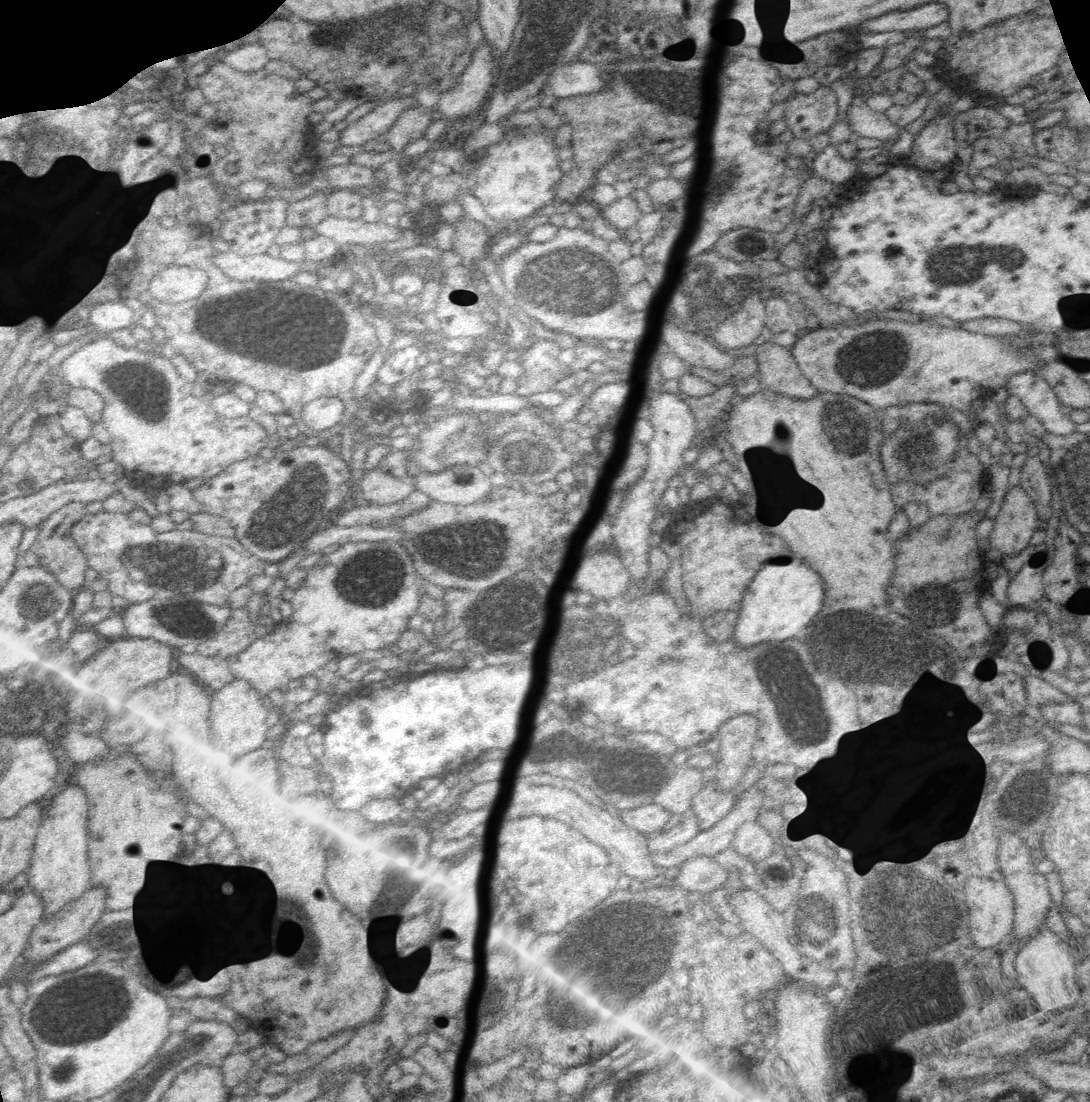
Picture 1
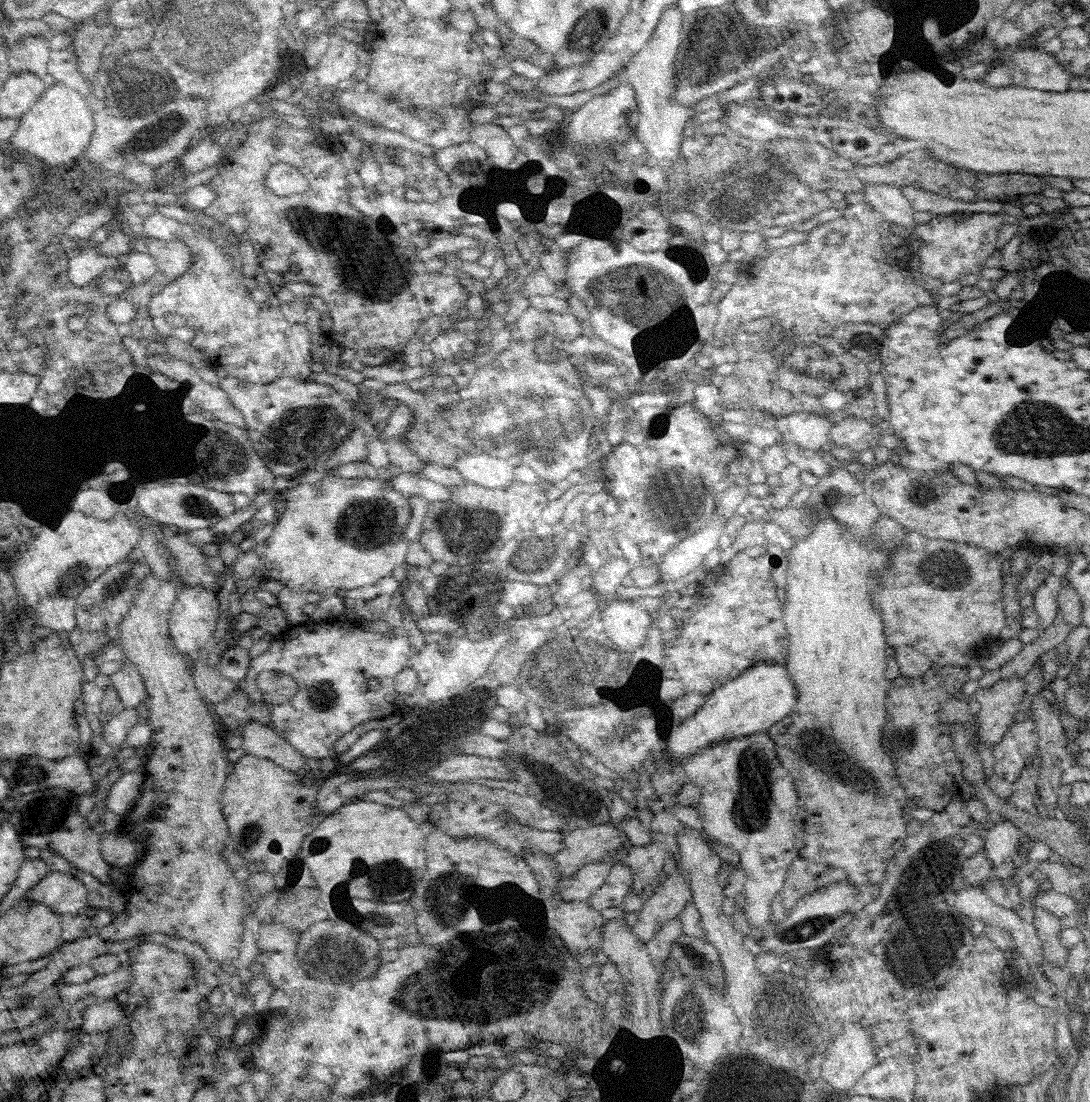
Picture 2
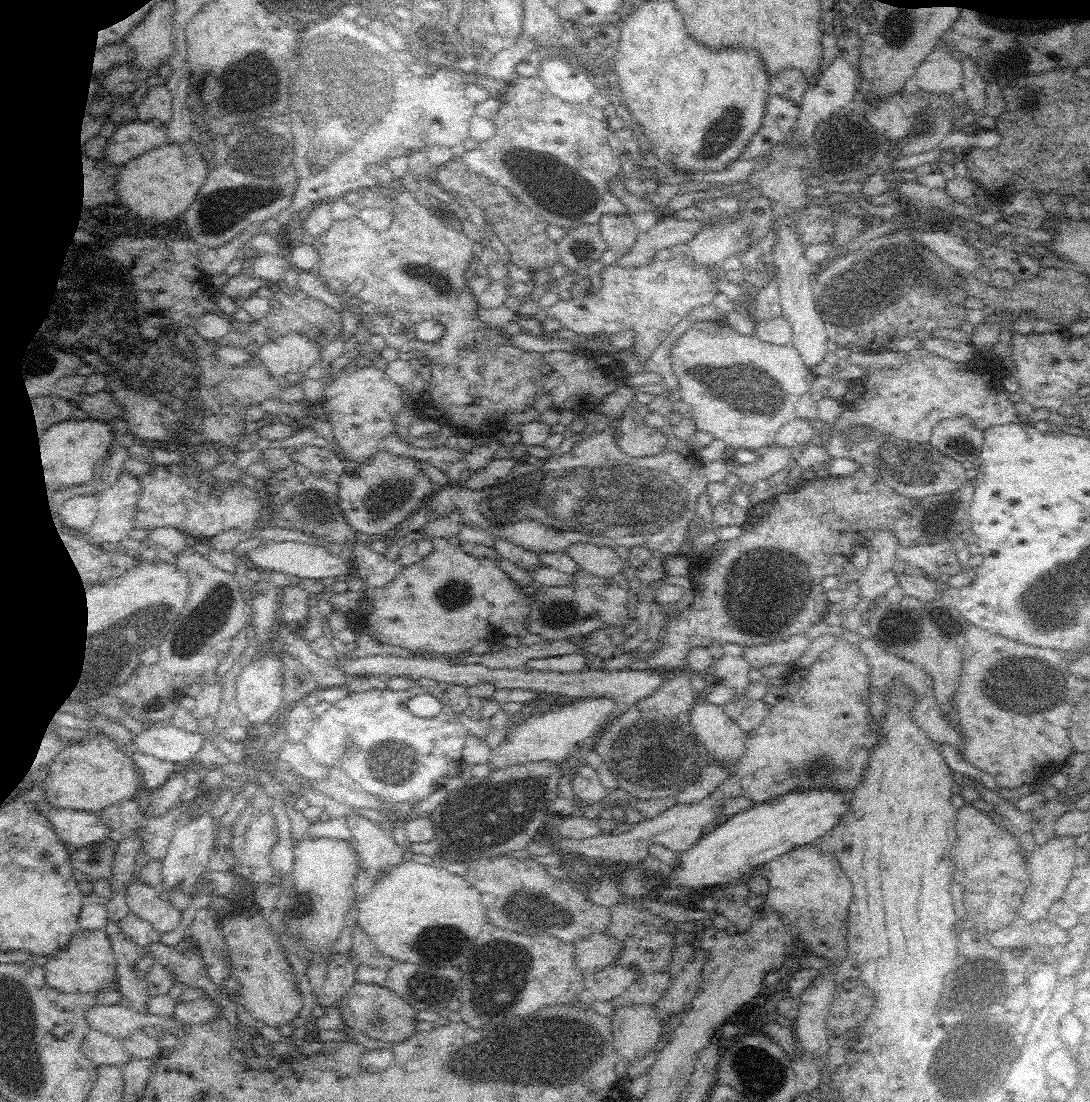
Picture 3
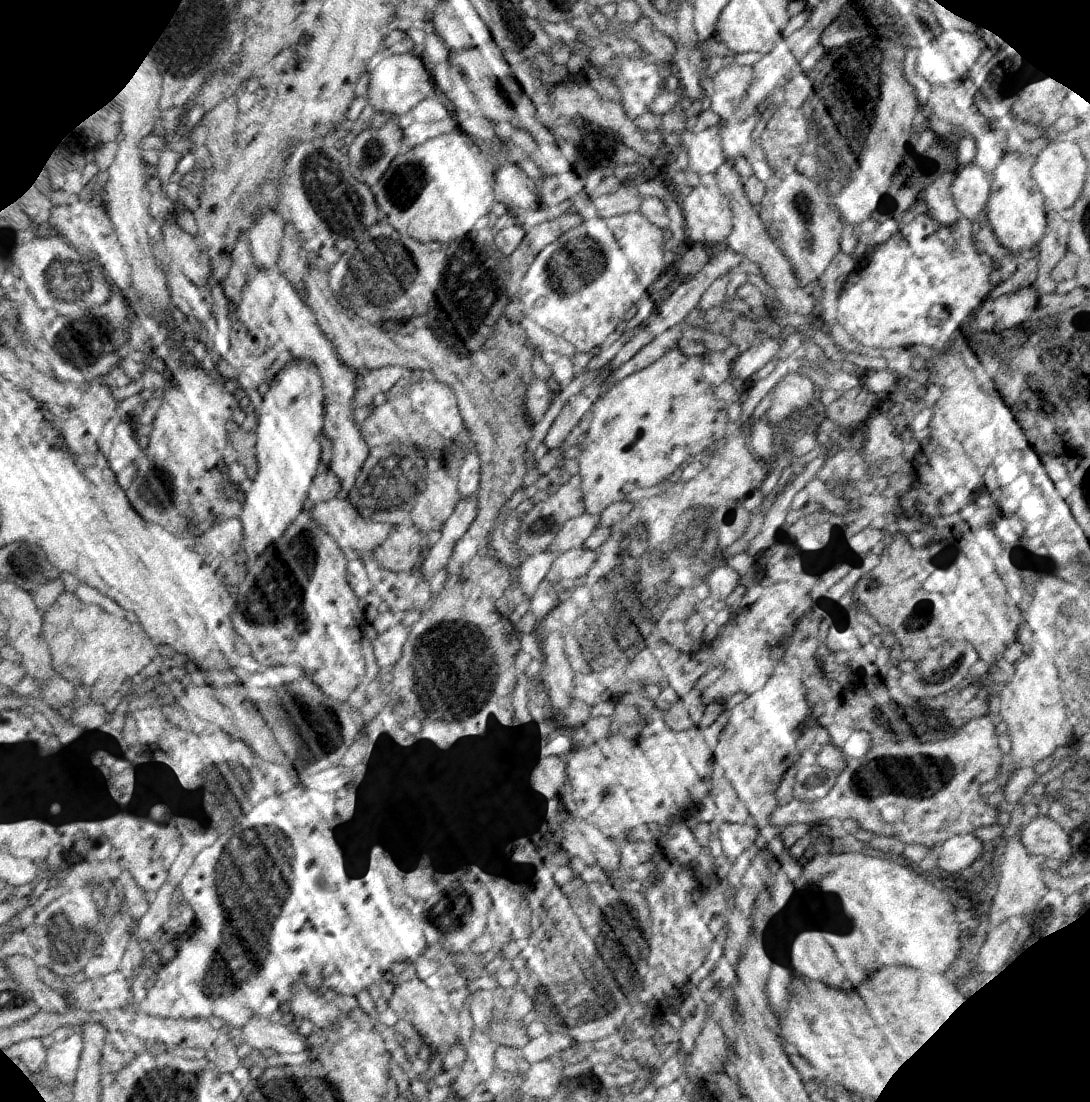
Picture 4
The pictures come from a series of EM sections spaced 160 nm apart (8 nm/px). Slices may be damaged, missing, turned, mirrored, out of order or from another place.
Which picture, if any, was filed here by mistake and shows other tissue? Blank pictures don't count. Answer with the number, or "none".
none

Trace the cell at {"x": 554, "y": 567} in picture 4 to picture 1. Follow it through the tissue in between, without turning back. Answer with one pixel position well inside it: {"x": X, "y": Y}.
{"x": 462, "y": 486}

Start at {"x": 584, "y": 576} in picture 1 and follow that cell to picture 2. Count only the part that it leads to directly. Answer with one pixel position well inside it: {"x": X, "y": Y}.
{"x": 629, "y": 627}

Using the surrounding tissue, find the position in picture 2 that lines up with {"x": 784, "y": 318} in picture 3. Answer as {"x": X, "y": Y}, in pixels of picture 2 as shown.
{"x": 673, "y": 224}

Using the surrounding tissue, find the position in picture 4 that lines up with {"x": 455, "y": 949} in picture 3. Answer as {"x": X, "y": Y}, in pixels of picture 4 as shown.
{"x": 390, "y": 193}

